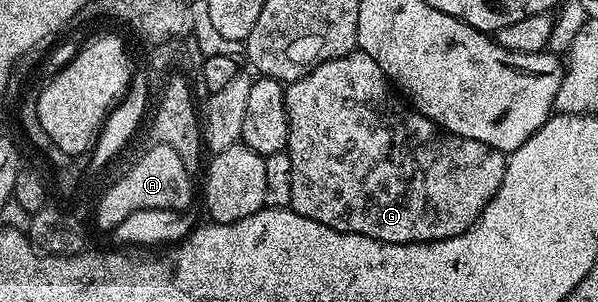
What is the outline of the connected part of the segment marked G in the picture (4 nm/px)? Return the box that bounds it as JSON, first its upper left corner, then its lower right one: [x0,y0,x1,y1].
[286,48,507,244]

